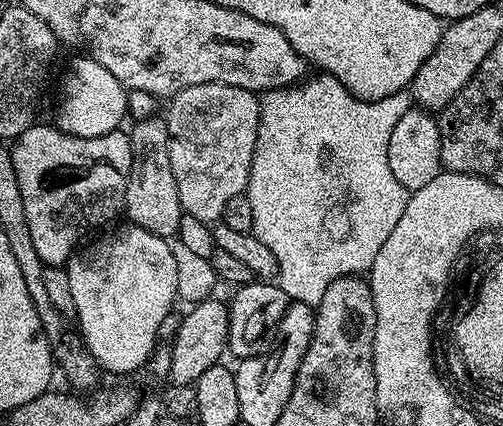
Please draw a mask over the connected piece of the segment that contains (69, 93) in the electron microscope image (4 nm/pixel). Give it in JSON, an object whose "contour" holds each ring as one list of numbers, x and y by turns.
{"contour":[[77,55,69,65,69,70,65,73,65,82,61,85,61,102,57,105,57,118,55,124,58,129,71,135,80,137,98,137,108,133,116,133,122,128,121,120,126,120,129,112,129,95,124,83,115,76,103,63,99,63,95,58,88,55]]}

